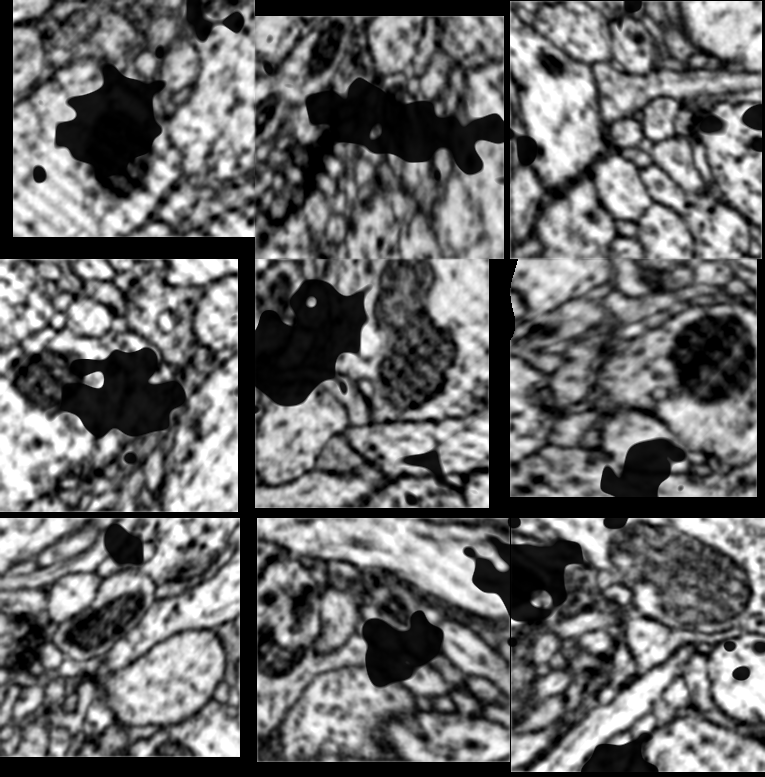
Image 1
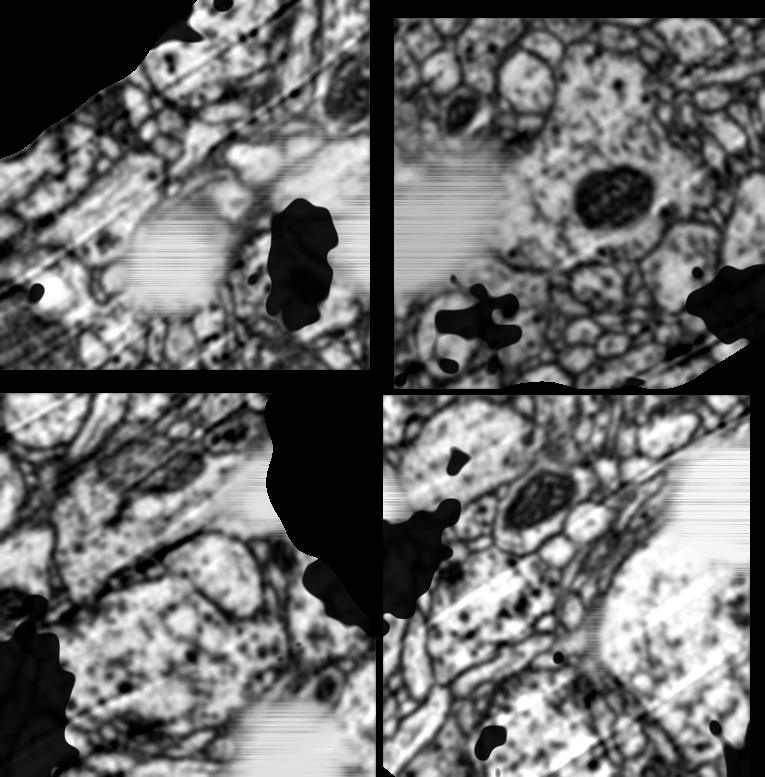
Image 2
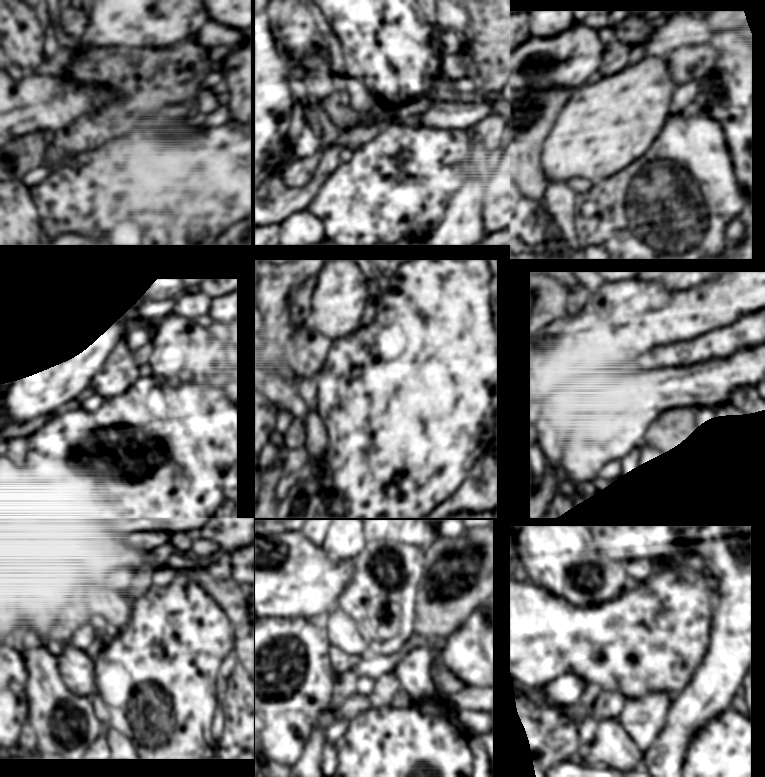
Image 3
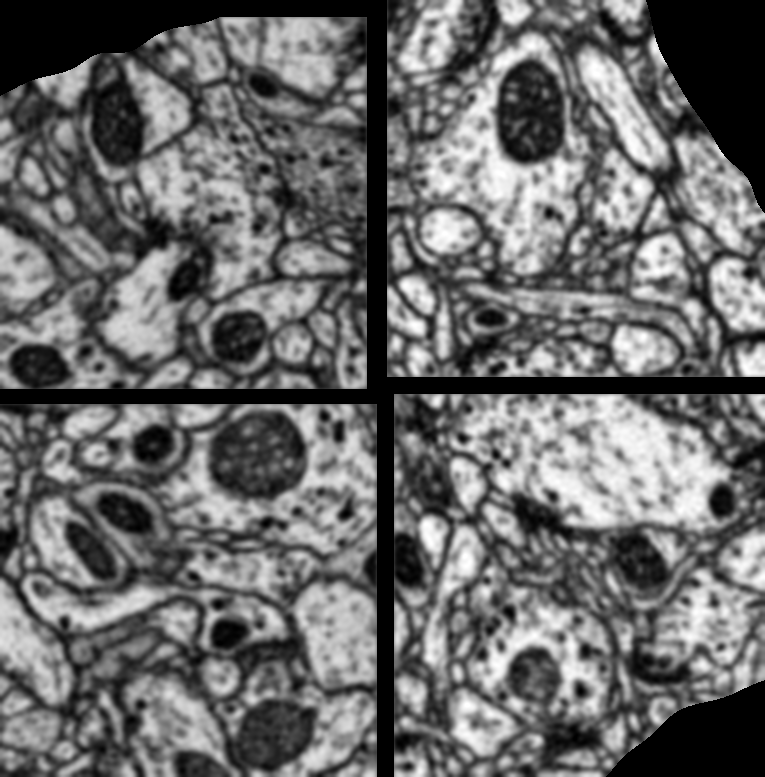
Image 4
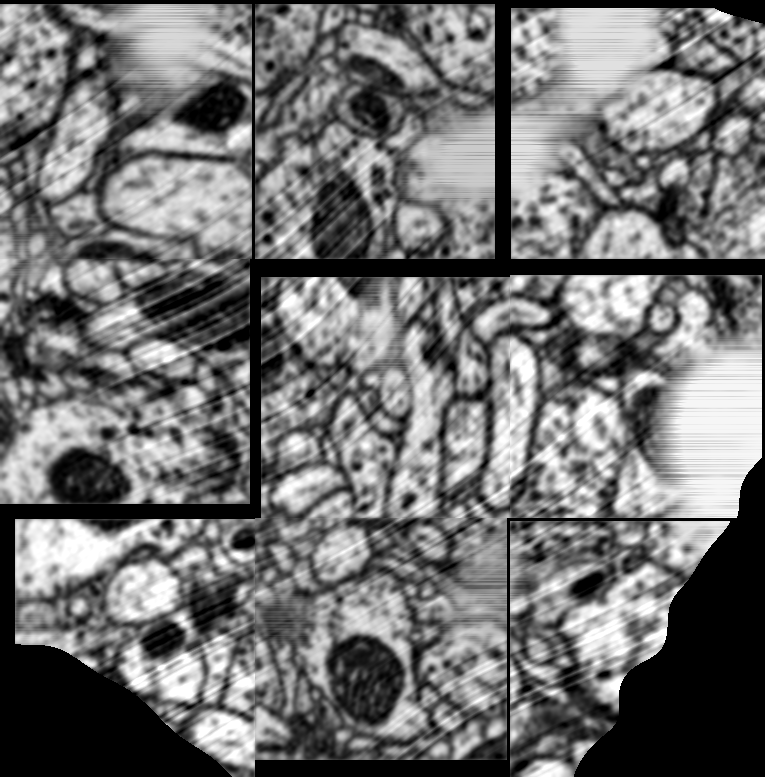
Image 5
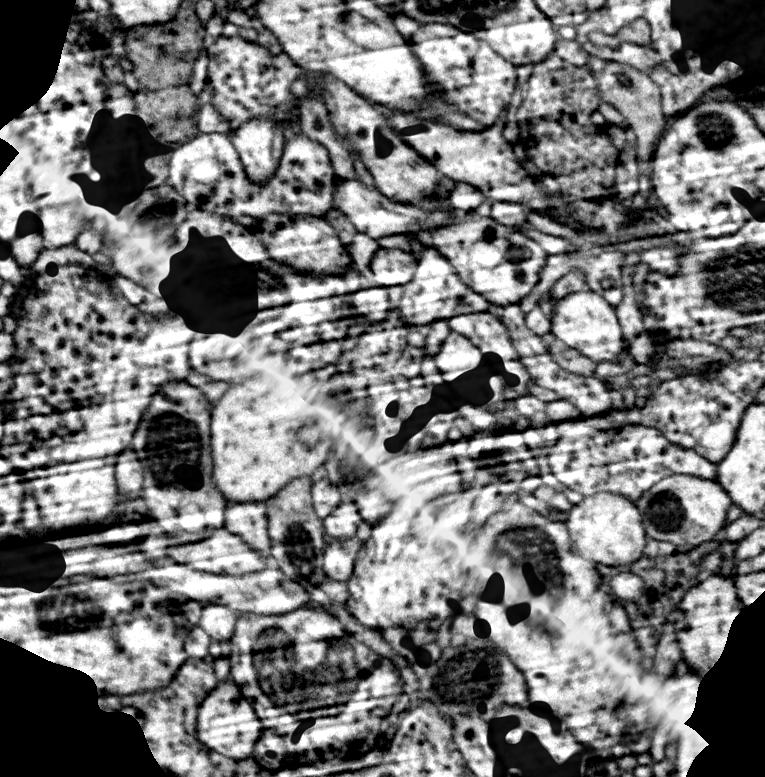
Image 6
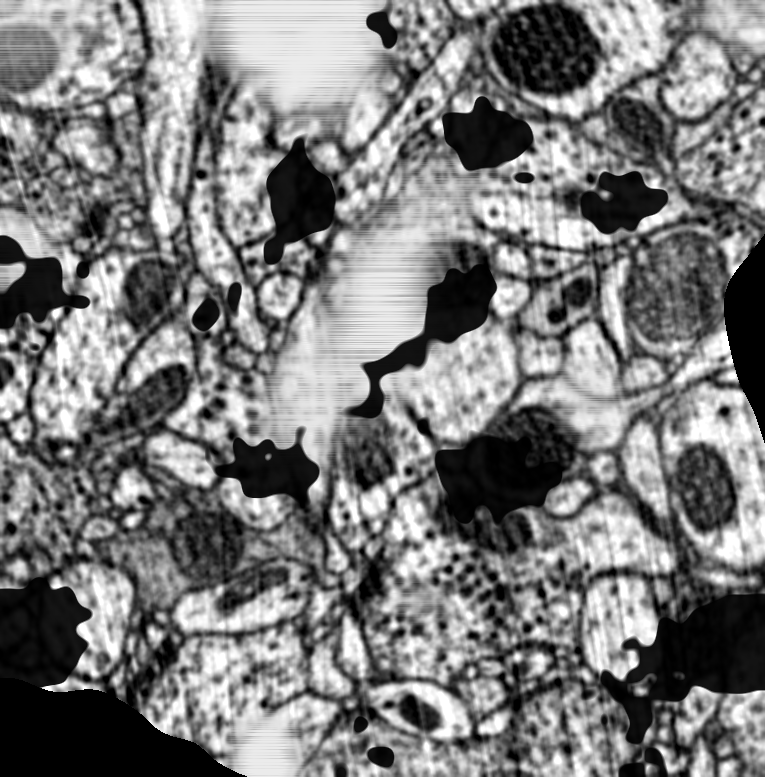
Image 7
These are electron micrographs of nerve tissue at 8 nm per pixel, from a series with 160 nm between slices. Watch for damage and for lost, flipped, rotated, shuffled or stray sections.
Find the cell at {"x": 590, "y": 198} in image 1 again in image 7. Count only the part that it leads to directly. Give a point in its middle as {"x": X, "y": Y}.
{"x": 258, "y": 189}

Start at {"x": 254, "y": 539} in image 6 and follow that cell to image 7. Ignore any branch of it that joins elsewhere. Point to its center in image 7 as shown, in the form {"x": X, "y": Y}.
{"x": 539, "y": 357}

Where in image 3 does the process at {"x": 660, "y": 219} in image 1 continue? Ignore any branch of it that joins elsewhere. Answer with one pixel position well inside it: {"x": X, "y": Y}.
{"x": 346, "y": 536}

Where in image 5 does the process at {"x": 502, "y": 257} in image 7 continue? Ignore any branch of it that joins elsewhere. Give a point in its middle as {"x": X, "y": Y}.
{"x": 89, "y": 278}

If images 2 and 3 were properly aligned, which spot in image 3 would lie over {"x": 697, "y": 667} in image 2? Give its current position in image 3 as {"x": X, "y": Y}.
{"x": 427, "y": 358}

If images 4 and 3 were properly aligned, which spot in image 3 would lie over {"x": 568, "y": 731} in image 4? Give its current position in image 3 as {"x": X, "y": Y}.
{"x": 475, "y": 162}

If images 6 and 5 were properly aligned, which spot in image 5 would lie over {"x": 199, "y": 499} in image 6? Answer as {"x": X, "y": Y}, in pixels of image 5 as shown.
{"x": 128, "y": 159}

